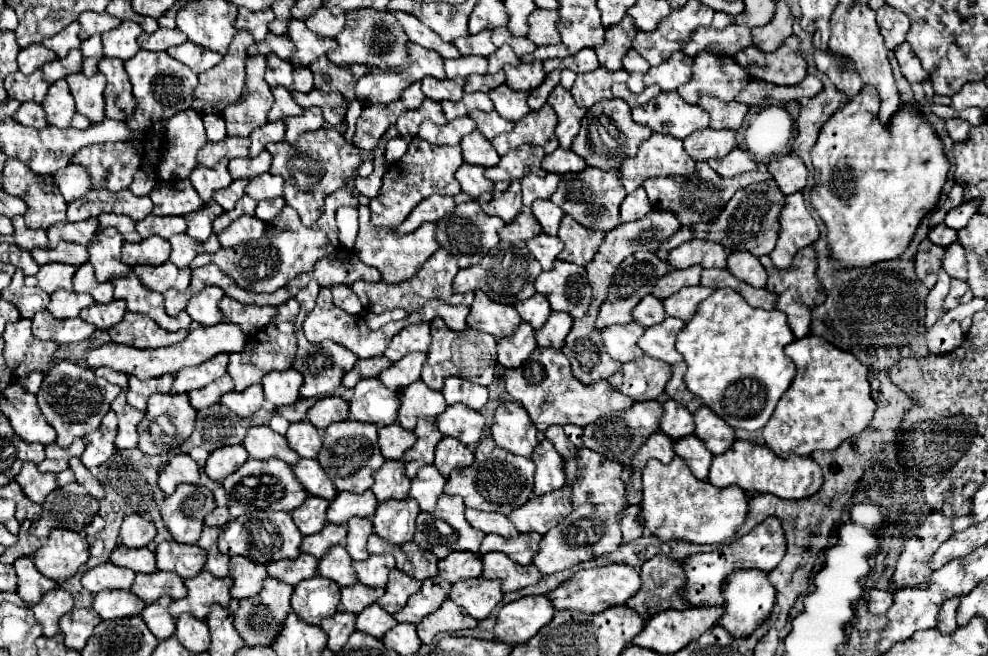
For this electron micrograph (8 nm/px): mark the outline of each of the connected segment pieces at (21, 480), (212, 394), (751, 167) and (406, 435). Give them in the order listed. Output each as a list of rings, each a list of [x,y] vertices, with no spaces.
[[[25,463],[25,467],[19,471],[19,475],[15,477],[15,481],[21,485],[21,489],[25,491],[25,495],[33,501],[33,503],[43,503],[45,497],[59,487],[59,479],[53,473],[41,473],[37,469],[37,465],[33,463]]]
[[[225,373],[221,379],[209,383],[207,387],[201,387],[201,389],[195,389],[189,393],[189,401],[191,401],[191,407],[195,411],[199,409],[205,409],[205,407],[211,407],[213,403],[217,403],[221,399],[221,395],[225,395],[227,391],[233,391],[233,381],[231,377]]]
[[[733,149],[729,155],[721,157],[721,159],[709,159],[707,161],[721,177],[733,177],[733,175],[741,175],[747,171],[757,171],[761,169],[761,163],[753,161],[751,155],[743,149]]]
[[[393,423],[379,431],[379,449],[385,459],[401,459],[415,443],[415,433]]]

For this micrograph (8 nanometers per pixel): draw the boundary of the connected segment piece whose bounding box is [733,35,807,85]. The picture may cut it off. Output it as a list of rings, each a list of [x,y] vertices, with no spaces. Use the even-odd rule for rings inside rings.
[[[791,35],[775,53],[765,53],[757,47],[747,47],[733,55],[737,63],[749,69],[749,75],[775,83],[775,85],[795,85],[807,75],[807,61],[799,53],[799,37]]]

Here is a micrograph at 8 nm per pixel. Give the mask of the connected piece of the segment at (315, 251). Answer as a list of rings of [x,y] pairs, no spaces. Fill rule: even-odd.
[[[341,187],[333,195],[325,197],[325,211],[311,227],[305,227],[299,221],[297,211],[293,211],[289,205],[285,205],[283,211],[273,219],[273,225],[267,225],[267,233],[265,233],[267,237],[263,237],[261,241],[239,245],[237,249],[221,247],[217,253],[201,253],[193,259],[191,269],[207,265],[207,263],[215,263],[239,287],[273,293],[279,287],[283,287],[285,283],[289,283],[293,277],[303,275],[303,273],[311,273],[317,259],[327,257],[327,255],[337,251],[339,231],[337,231],[337,223],[335,223],[335,211],[341,205],[357,205],[357,199],[349,193],[347,187]]]

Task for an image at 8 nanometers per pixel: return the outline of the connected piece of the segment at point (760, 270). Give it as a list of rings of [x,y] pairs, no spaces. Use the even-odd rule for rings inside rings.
[[[733,251],[727,259],[727,269],[741,281],[753,285],[753,287],[765,287],[767,283],[767,271],[759,263],[755,255],[749,255],[747,251]]]

